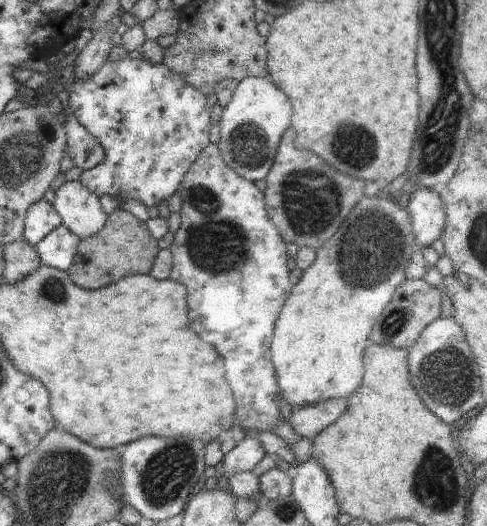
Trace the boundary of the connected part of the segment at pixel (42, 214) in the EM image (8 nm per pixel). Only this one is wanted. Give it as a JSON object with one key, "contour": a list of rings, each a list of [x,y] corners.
{"contour":[[[45,199],[39,200],[27,210],[22,238],[34,246],[62,224],[54,207]]]}

